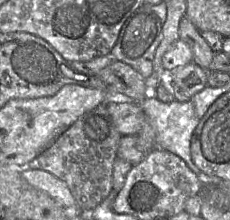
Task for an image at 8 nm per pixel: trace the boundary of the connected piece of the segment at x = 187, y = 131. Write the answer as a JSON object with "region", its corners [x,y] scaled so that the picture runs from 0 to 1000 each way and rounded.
{"region":[[[652,427],[613,464],[617,495],[678,609],[678,673],[783,714],[852,795],[870,768],[830,709],[830,632],[870,536],[852,523],[839,459],[739,468],[696,459]]]}

